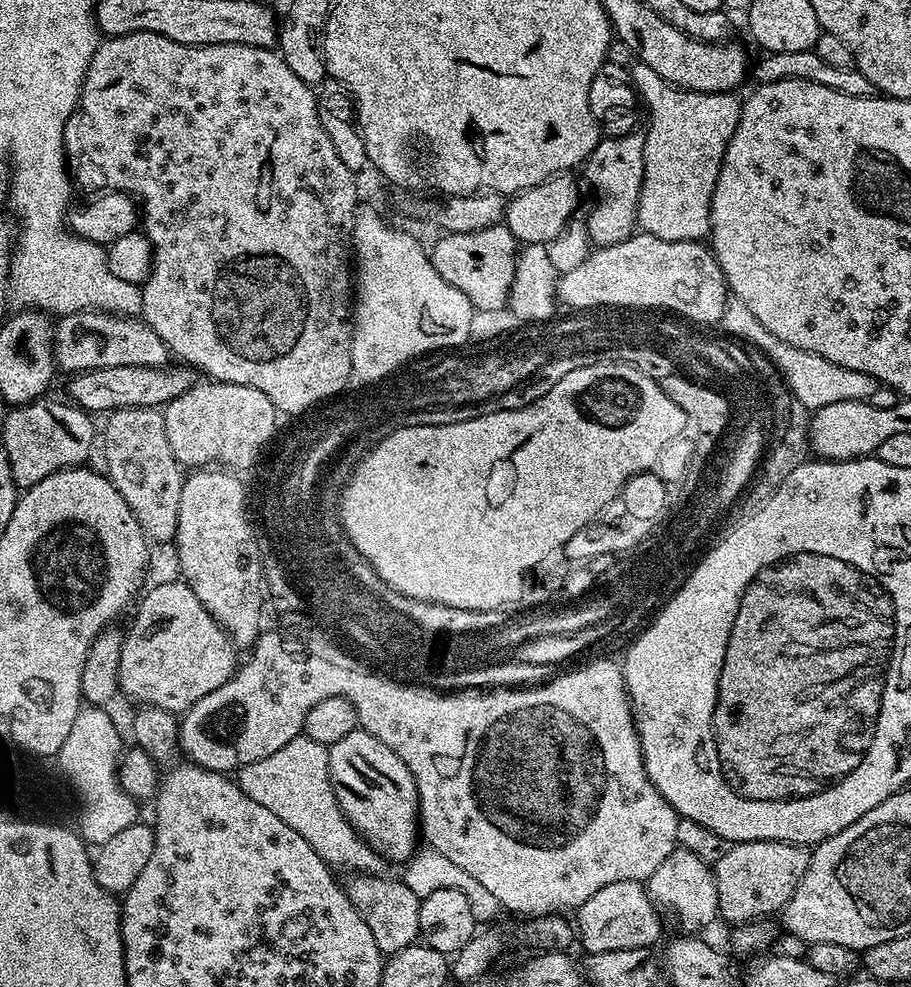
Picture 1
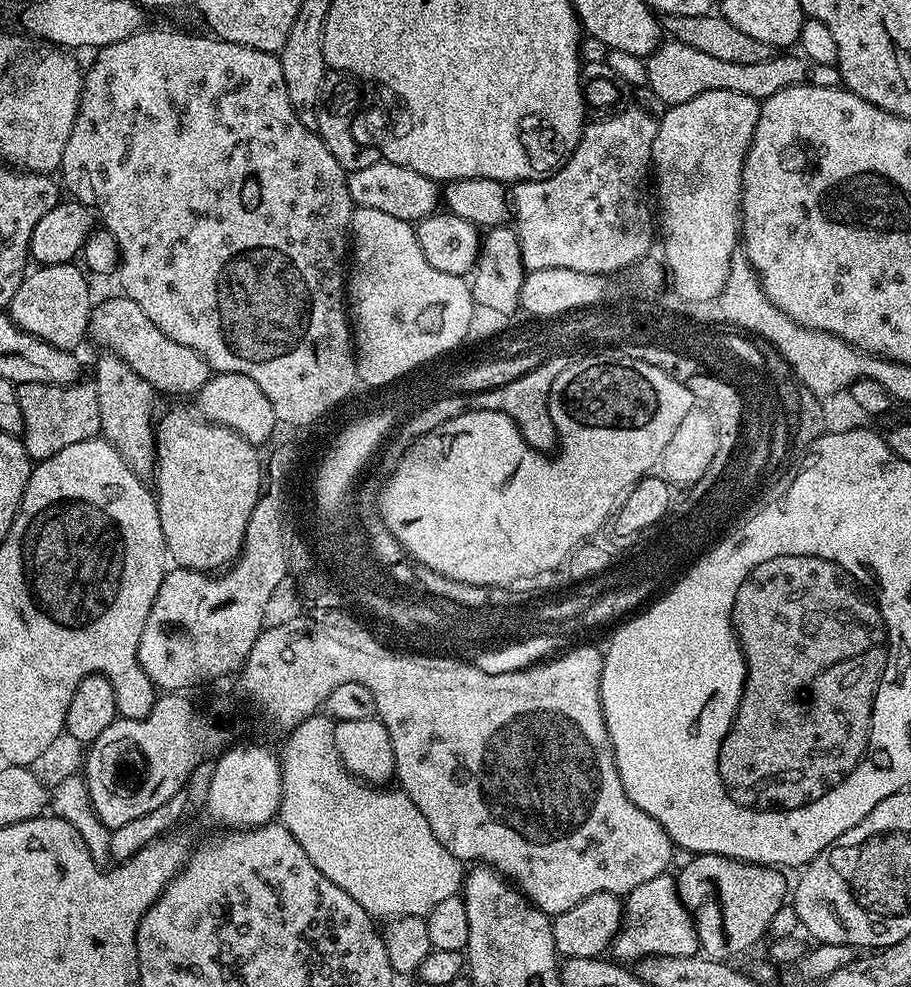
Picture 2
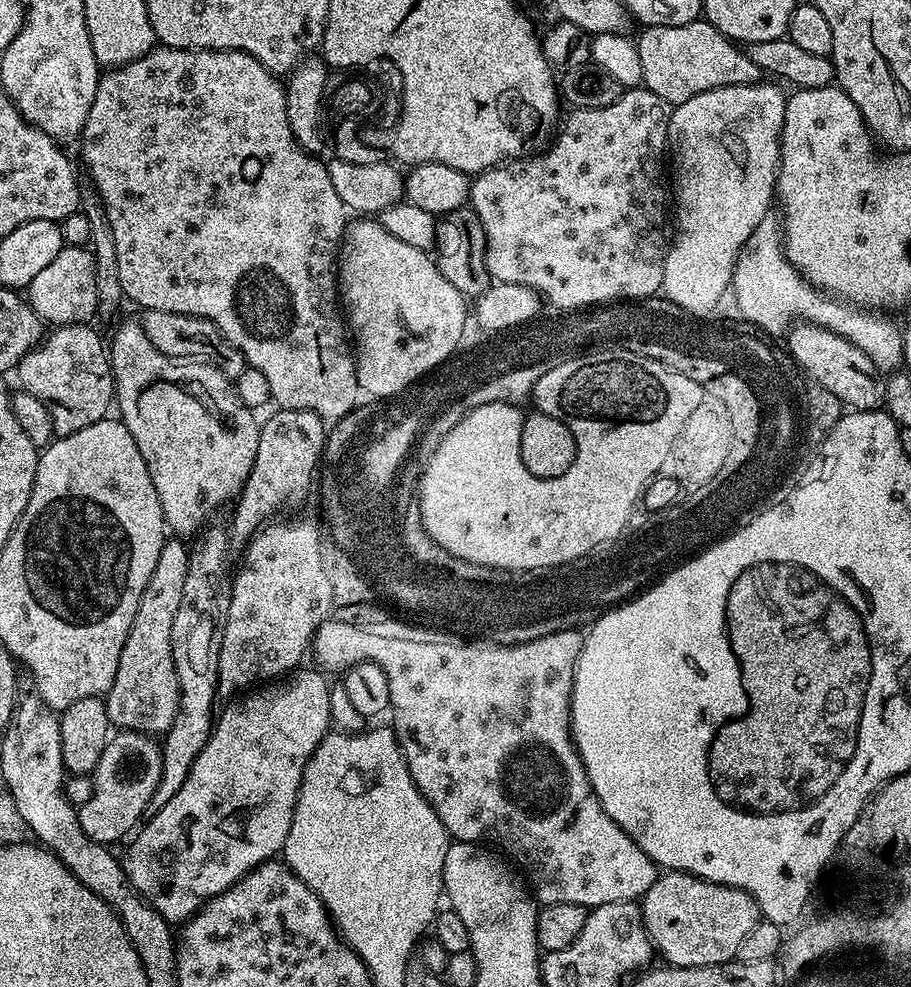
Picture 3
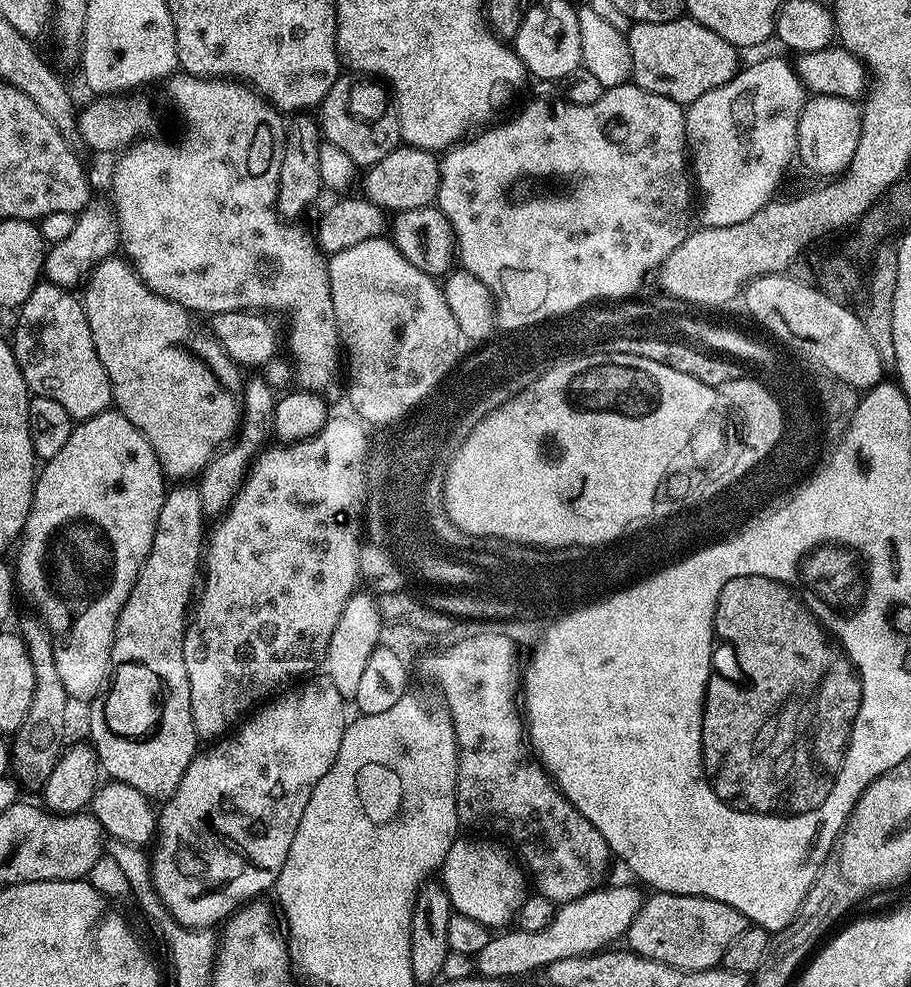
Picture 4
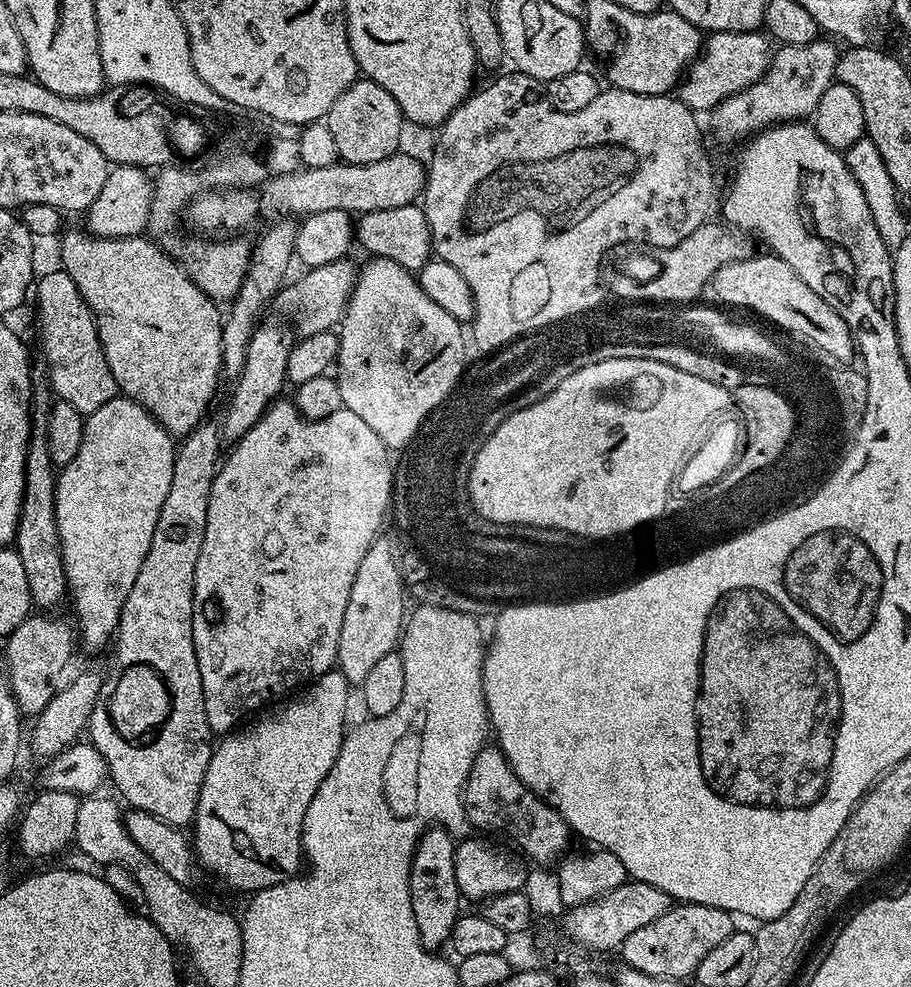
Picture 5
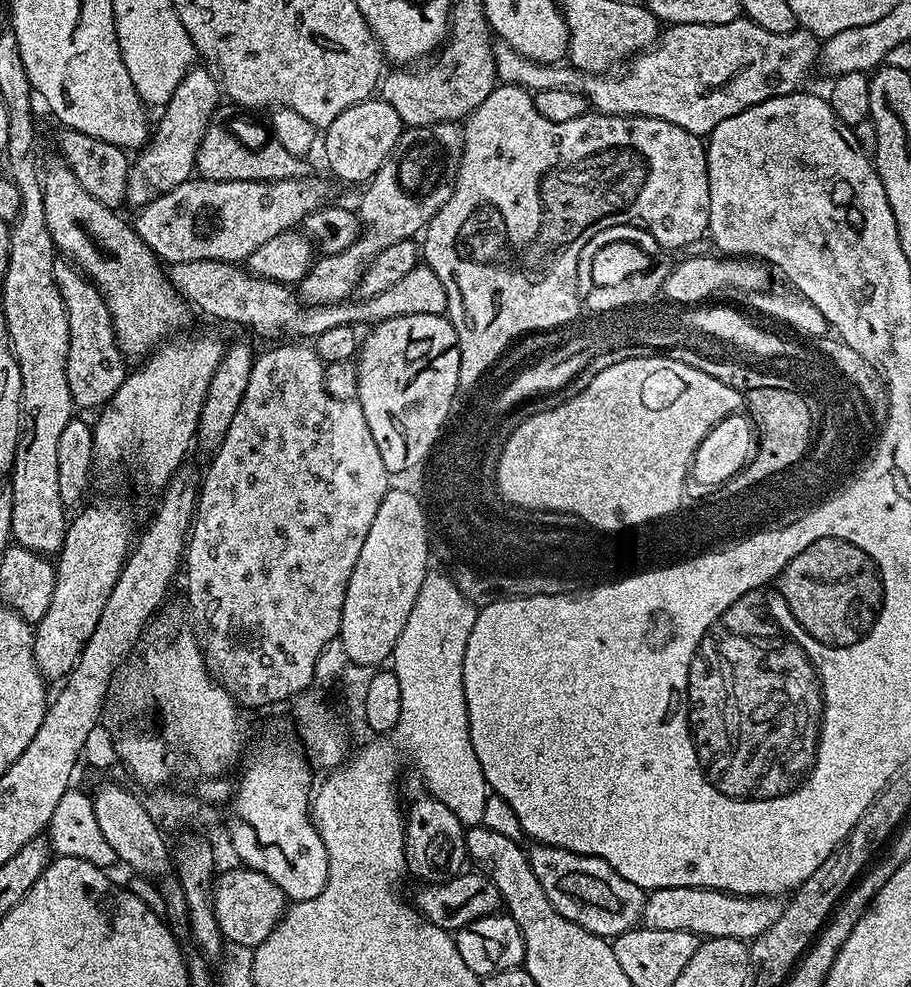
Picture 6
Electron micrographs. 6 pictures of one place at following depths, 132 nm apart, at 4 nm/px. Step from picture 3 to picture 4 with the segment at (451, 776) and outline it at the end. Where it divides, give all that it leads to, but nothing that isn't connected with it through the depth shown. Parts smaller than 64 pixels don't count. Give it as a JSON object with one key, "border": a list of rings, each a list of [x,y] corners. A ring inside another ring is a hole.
{"border":[[[476,632],[473,636],[462,637],[457,644],[441,652],[422,657],[420,672],[426,679],[433,680],[437,690],[444,695],[444,704],[448,707],[446,712],[452,721],[452,729],[456,731],[456,805],[461,825],[465,829],[477,828],[480,834],[501,836],[496,837],[501,841],[509,840],[520,851],[519,859],[535,891],[556,901],[557,905],[569,904],[601,887],[610,861],[608,843],[564,797],[526,739],[526,724],[518,707],[518,694],[516,698],[516,683],[521,683],[522,669],[516,661],[515,642],[504,632]]]}

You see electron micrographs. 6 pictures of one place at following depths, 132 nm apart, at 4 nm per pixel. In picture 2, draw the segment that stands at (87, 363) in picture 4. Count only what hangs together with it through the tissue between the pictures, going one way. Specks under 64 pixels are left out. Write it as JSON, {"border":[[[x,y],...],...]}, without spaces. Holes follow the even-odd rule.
{"border":[[[77,382],[75,384],[21,384],[16,393],[22,406],[24,418],[24,448],[28,451],[28,459],[39,462],[58,454],[58,450],[66,450],[66,446],[74,446],[74,442],[86,442],[97,439],[101,435],[100,415],[98,414],[98,394],[95,383]]]}

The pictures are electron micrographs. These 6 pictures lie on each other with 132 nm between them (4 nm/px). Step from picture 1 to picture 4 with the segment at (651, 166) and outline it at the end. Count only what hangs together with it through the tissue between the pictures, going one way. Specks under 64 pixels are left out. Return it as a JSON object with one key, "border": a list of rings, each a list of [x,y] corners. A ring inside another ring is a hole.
{"border":[[[768,56],[749,68],[748,65],[741,67],[736,76],[726,82],[726,86],[710,90],[687,105],[684,138],[690,153],[690,172],[698,189],[698,212],[700,208],[703,227],[717,228],[746,222],[750,214],[758,214],[758,210],[762,210],[762,206],[769,204],[777,195],[776,187],[784,171],[791,166],[792,160],[794,164],[798,156],[798,122],[805,99],[806,89],[795,67],[780,56]]]}

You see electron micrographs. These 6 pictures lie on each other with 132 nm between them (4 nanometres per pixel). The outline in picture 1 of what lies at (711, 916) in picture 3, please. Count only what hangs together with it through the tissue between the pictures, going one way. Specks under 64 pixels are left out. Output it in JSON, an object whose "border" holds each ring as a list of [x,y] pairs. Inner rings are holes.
{"border":[[[755,840],[754,842],[742,842],[732,844],[720,857],[714,860],[716,873],[716,885],[718,886],[718,913],[722,921],[729,920],[729,925],[747,924],[750,920],[771,917],[771,912],[779,913],[788,905],[788,899],[794,894],[794,890],[802,882],[806,874],[806,866],[812,857],[811,851],[805,845],[791,844],[790,842],[778,842],[777,840]]]}

